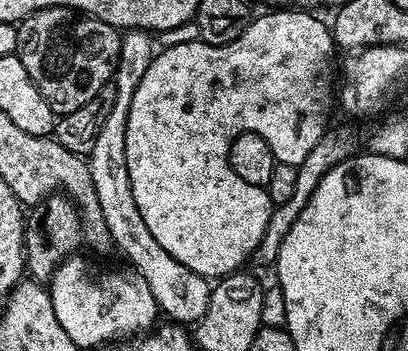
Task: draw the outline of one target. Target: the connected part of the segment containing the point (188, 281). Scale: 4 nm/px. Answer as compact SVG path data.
M130 29L122 35L118 65L114 68L112 76L116 99L111 113L96 134L96 143L92 146L88 162L92 173L92 185L96 185L96 197L100 197L100 209L104 212L108 233L112 233L117 254L122 254L130 262L127 264L138 271L140 277L144 277L144 281L148 281L148 289L152 289L152 297L156 297L159 312L167 320L179 325L193 325L202 319L208 309L211 280L204 278L200 273L192 273L188 265L180 265L180 261L176 261L176 257L172 257L172 253L168 253L164 245L160 245L160 241L152 237L148 225L144 225L144 217L140 217L140 209L136 209L136 197L132 197L132 181L128 177L128 109L132 105L132 93L136 93L136 85L140 85L140 77L144 77L155 54L155 40L147 32Z

